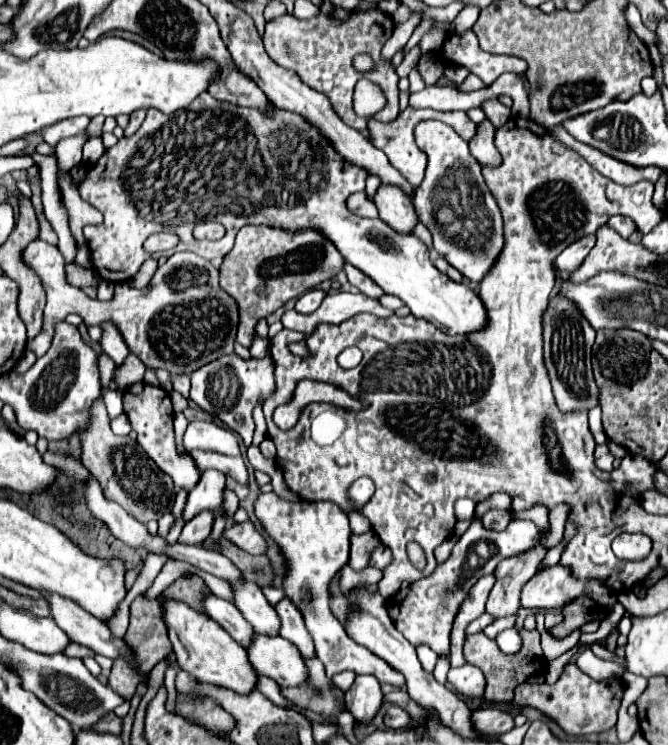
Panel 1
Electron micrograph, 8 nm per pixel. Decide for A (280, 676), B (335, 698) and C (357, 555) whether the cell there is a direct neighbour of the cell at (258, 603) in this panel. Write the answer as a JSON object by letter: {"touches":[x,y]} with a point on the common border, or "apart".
{"A":{"touches":[266,634]},"B":"apart","C":"apart"}

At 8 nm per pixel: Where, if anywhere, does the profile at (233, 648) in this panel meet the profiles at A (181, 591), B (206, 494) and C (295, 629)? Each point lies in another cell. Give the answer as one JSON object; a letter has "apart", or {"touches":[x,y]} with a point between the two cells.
{"A":{"touches":[182,601]},"B":"apart","C":"apart"}

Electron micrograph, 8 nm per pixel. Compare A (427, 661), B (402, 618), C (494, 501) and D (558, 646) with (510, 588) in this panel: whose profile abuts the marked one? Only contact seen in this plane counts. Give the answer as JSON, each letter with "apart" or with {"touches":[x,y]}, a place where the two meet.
{"A":"apart","B":{"touches":[520,552]},"C":"apart","D":"apart"}

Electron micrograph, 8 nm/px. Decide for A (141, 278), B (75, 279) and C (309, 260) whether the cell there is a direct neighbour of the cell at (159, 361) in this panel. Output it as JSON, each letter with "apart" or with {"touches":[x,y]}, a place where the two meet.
{"A":{"touches":[144,287]},"B":{"touches":[68,281]},"C":{"touches":[235,301]}}

